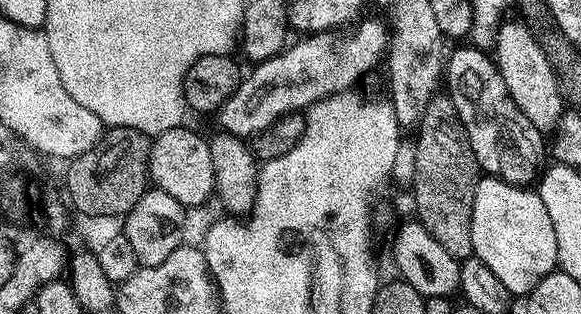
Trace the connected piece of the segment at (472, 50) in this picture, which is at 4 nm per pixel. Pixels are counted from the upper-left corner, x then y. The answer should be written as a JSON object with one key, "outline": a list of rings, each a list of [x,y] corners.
{"outline":[[[473,46],[458,48],[451,56],[449,53],[444,60],[444,88],[456,106],[479,169],[509,184],[533,185],[543,171],[542,159],[548,156],[548,144],[542,141],[544,134],[512,102],[493,59],[483,49]]]}

